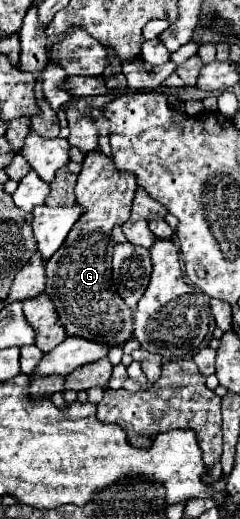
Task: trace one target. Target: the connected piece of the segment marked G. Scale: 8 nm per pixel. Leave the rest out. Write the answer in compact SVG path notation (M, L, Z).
M102 151L86 155L74 187L76 201L84 207L84 215L68 233L62 249L46 261L48 283L44 293L56 303L68 335L106 345L122 345L132 337L132 309L120 299L112 283L112 227L128 221L136 187L134 175L114 169L112 157L106 157Z

